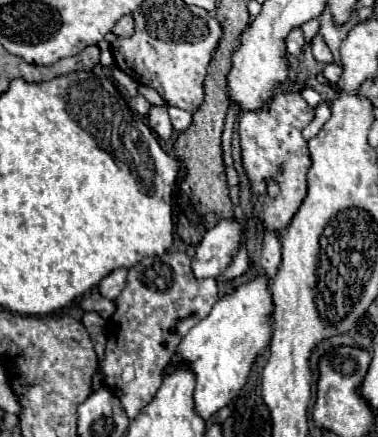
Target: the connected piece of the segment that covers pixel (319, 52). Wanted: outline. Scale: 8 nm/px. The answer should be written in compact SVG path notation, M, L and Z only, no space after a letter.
M319 35L313 39L311 47L313 47L313 57L315 57L317 61L323 61L323 63L333 63L333 55L331 55L329 47L323 43L323 39L321 39Z

